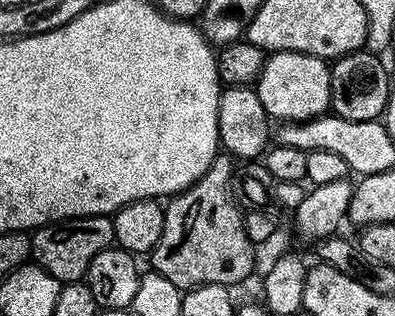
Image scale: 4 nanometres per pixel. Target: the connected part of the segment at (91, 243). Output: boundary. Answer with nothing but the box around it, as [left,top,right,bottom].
[31,215,116,283]

